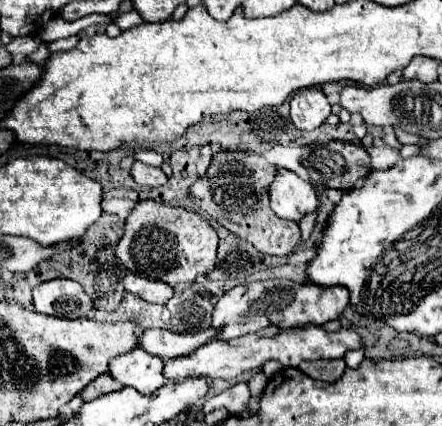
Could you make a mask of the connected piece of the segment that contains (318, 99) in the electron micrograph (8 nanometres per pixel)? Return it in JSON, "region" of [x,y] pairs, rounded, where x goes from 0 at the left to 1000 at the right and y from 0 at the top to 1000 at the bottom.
{"region":[[[688,207],[656,235],[656,277],[679,305],[715,305],[747,272],[747,239],[719,207]]]}

